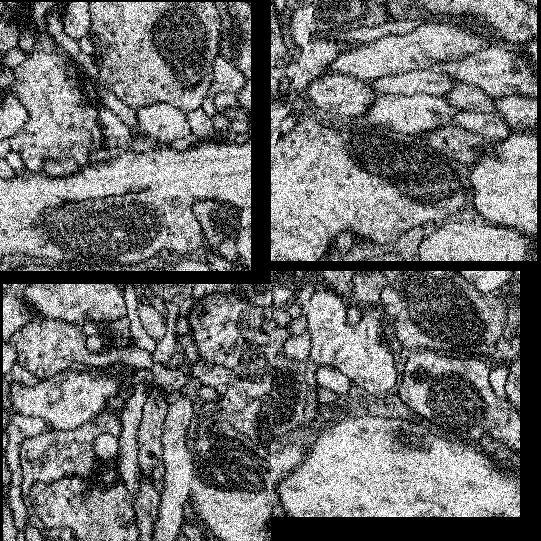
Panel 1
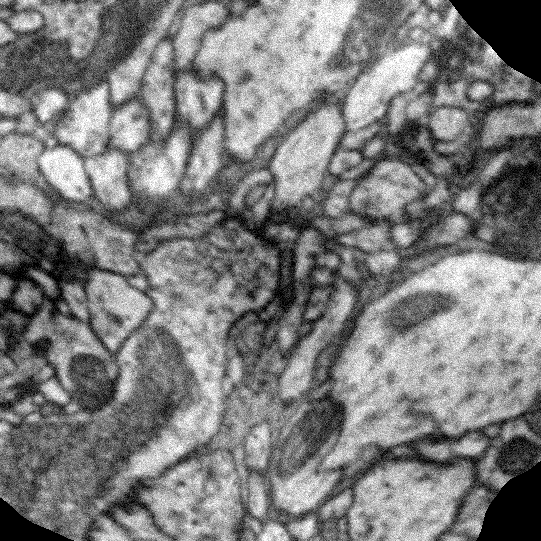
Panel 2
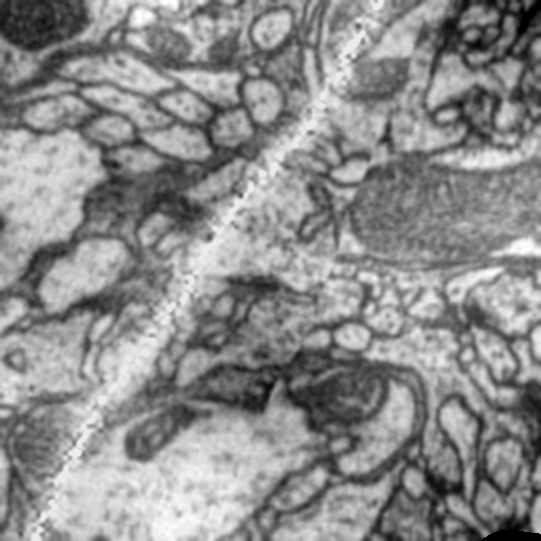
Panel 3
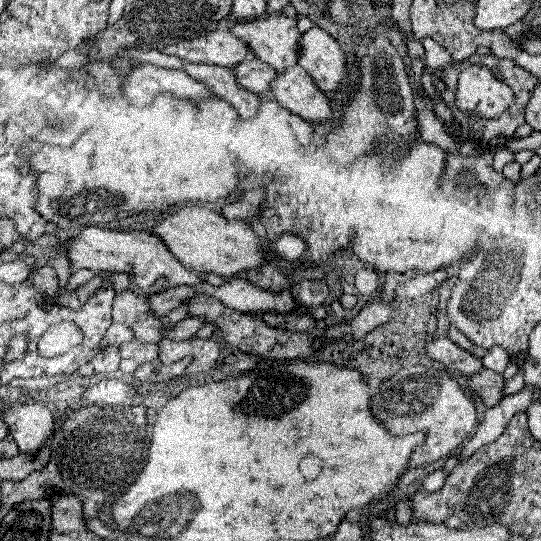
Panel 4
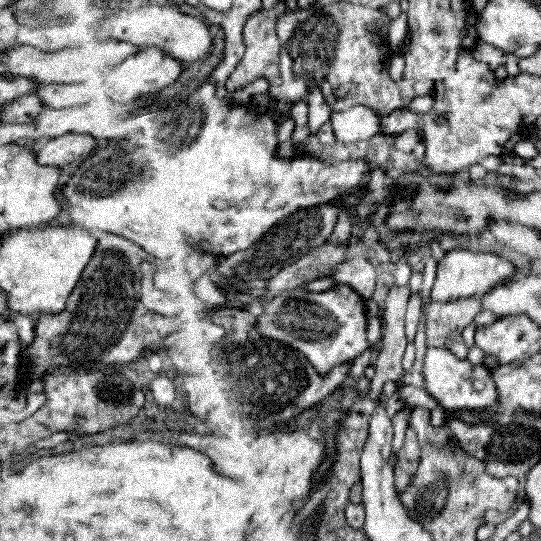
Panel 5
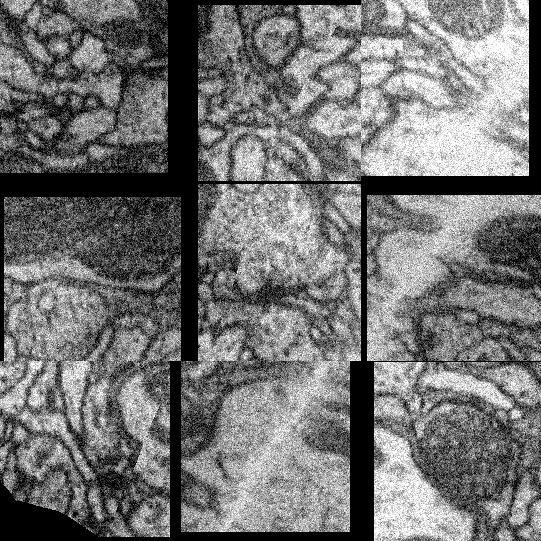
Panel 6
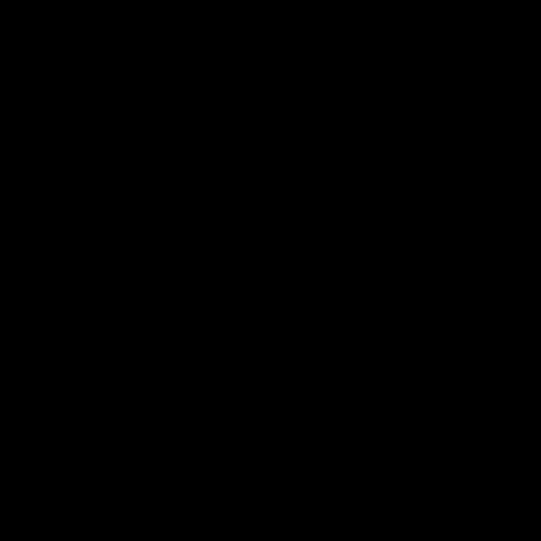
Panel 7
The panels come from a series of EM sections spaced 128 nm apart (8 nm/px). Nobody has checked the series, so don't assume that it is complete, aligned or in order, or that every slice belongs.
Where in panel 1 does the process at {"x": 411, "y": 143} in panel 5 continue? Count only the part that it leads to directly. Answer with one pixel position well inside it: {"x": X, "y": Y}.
{"x": 115, "y": 136}

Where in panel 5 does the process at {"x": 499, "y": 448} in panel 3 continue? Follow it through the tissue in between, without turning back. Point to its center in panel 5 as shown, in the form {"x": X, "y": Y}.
{"x": 450, "y": 494}

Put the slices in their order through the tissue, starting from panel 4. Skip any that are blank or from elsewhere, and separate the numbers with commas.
4, 2, 6, 3, 1, 5

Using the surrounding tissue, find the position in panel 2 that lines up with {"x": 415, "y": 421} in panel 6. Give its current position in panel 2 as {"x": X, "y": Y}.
{"x": 473, "y": 228}

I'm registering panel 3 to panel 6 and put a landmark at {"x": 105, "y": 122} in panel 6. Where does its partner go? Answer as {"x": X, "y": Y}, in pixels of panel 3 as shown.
{"x": 447, "y": 123}

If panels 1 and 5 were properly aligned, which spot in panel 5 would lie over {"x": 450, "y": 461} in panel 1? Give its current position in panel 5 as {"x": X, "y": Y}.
{"x": 88, "y": 473}

